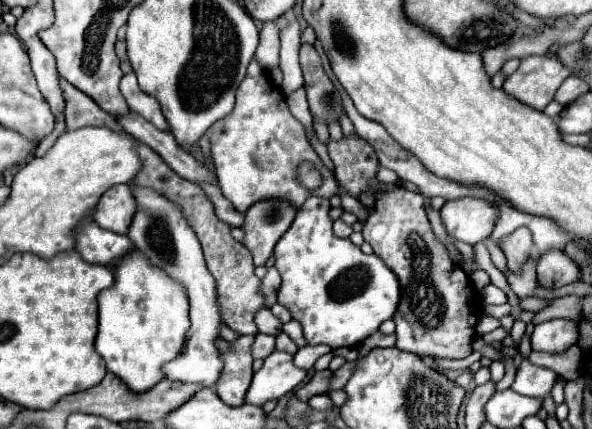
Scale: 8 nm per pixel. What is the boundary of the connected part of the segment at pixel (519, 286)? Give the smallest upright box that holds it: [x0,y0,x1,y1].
[506,256,538,300]

